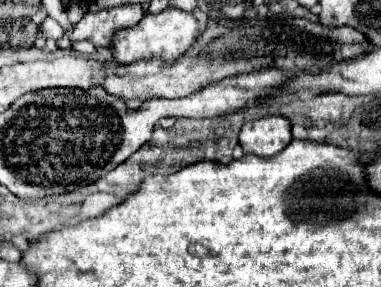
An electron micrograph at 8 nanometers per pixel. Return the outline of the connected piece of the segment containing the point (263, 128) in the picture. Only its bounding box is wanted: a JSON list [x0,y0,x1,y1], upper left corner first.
[240,116,290,156]

